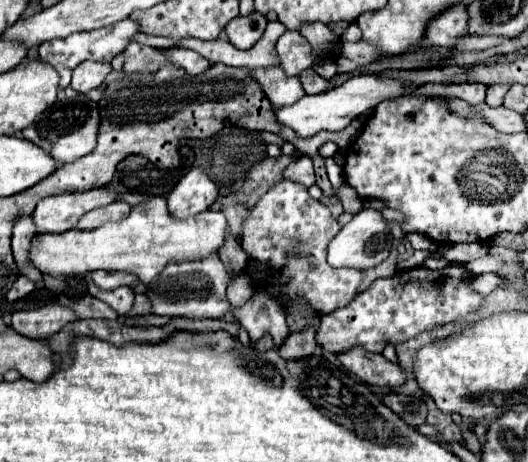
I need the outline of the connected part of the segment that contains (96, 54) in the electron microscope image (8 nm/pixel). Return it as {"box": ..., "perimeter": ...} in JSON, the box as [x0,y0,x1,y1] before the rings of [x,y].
{"box":[38,18,142,90],"perimeter":[[[126,18],[126,20],[120,20],[112,26],[104,26],[100,30],[90,30],[90,32],[74,32],[66,38],[60,38],[60,40],[48,40],[48,44],[42,44],[38,48],[38,54],[42,52],[42,60],[52,64],[58,74],[60,74],[60,88],[64,90],[68,84],[70,84],[70,74],[72,70],[84,62],[84,60],[96,60],[96,62],[110,62],[116,54],[122,52],[124,46],[128,46],[128,42],[132,40],[134,34],[142,32],[140,28],[140,22],[132,20],[132,18]]]}

